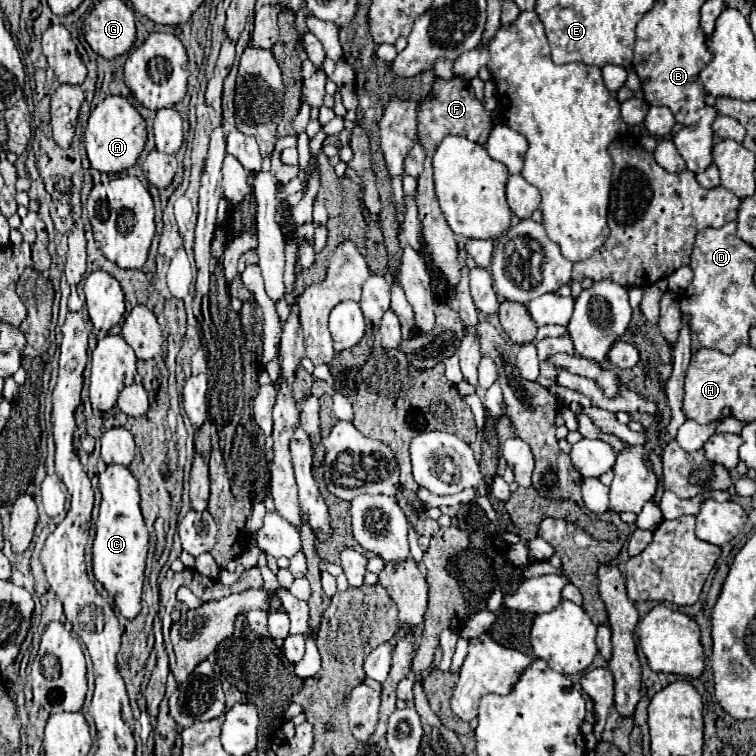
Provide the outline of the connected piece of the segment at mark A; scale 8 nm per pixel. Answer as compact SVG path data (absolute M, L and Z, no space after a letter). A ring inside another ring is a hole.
M107 96L103 102L95 106L95 110L91 110L89 124L85 130L85 148L91 168L99 170L101 174L119 174L129 170L143 152L145 142L145 120L123 96Z

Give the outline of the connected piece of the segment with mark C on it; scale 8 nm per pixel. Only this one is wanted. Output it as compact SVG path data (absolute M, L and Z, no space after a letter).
M107 466L99 476L101 506L95 524L93 542L93 574L103 584L107 594L113 598L119 612L133 620L141 612L141 588L147 558L149 534L139 510L139 484L125 466Z

